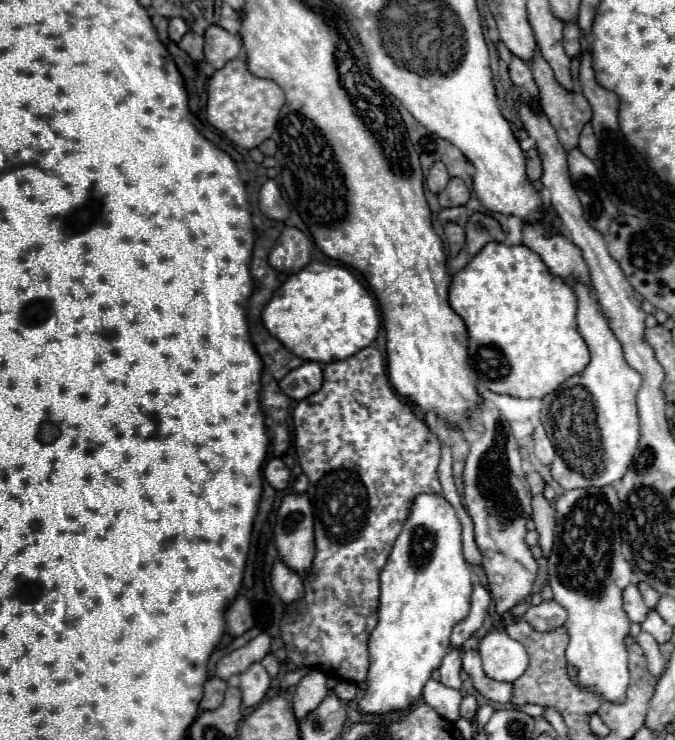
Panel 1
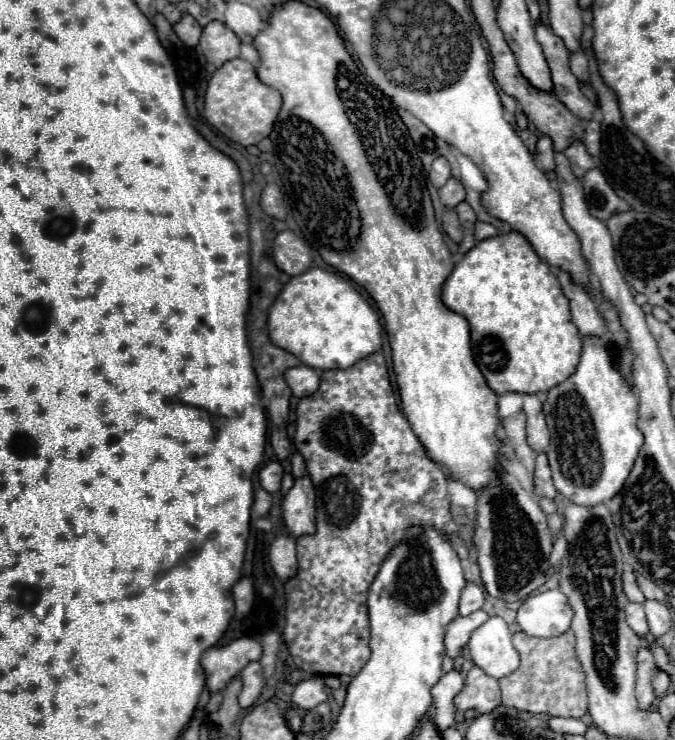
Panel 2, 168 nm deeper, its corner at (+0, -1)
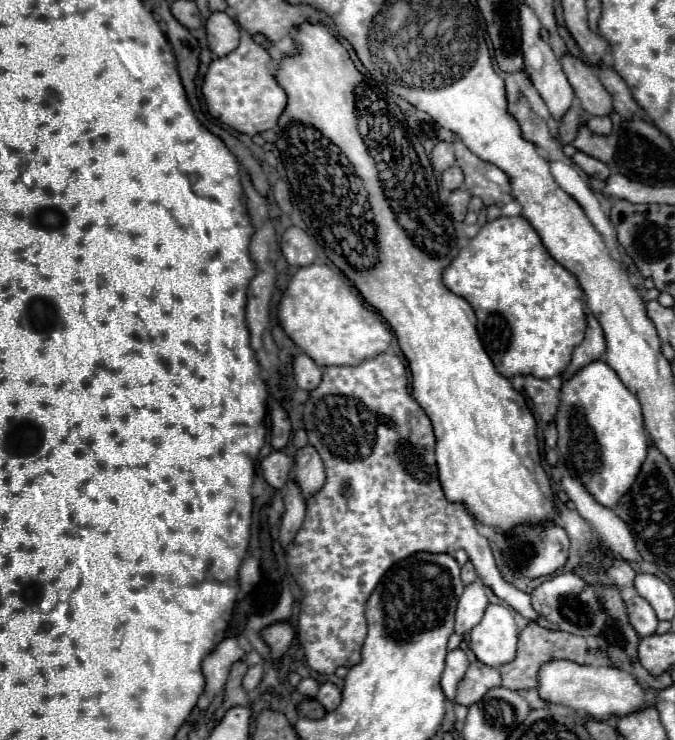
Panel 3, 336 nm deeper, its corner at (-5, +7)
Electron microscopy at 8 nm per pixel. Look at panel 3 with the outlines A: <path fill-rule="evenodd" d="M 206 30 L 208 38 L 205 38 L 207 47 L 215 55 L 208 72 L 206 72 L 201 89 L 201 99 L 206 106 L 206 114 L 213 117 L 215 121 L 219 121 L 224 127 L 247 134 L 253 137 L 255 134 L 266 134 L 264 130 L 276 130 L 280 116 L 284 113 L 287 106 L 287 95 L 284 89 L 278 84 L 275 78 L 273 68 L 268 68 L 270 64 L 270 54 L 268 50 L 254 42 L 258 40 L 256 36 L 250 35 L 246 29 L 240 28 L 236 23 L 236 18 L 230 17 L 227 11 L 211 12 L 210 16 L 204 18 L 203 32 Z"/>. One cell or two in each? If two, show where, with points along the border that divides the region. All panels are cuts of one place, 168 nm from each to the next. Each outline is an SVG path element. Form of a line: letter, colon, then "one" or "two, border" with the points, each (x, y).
A: two, border (241, 28), (238, 44), (228, 53), (215, 57)

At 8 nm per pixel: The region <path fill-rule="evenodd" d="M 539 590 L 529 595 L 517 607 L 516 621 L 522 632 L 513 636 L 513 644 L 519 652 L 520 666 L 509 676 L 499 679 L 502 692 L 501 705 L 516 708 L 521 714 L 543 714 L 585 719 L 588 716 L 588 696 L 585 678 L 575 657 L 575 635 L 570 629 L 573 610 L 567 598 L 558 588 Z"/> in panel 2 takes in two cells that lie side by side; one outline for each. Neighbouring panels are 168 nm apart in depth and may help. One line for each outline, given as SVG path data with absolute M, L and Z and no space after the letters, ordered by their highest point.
M558 588L539 590L517 607L516 621L520 630L536 638L553 638L570 630L573 610Z
M570 629L553 638L536 638L525 632L517 632L513 644L519 652L520 666L509 676L499 679L502 692L501 705L516 708L521 714L543 714L585 719L588 716L588 696L585 678L575 657L575 635Z

